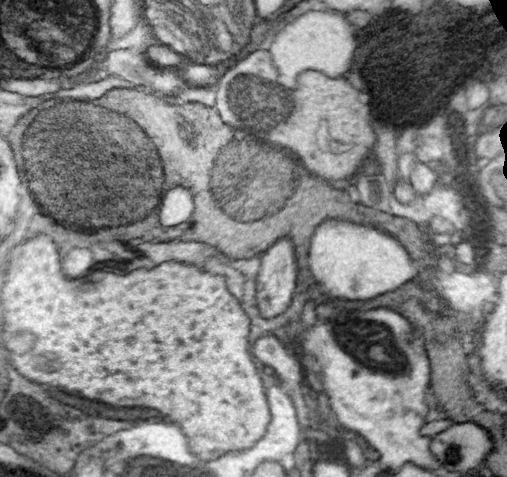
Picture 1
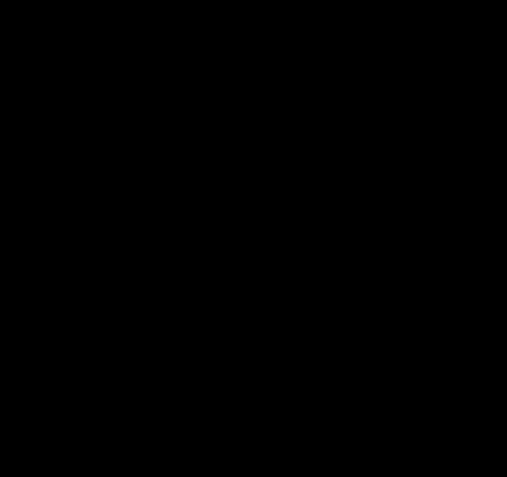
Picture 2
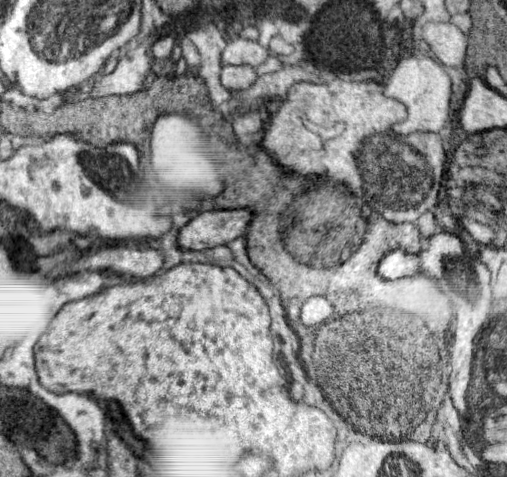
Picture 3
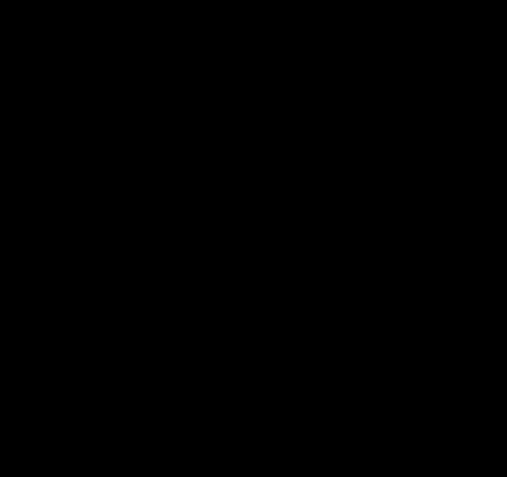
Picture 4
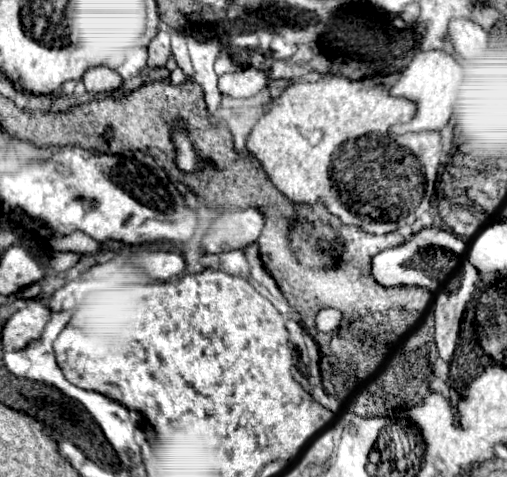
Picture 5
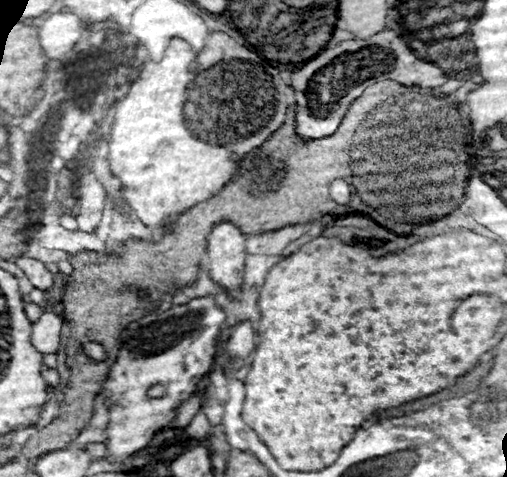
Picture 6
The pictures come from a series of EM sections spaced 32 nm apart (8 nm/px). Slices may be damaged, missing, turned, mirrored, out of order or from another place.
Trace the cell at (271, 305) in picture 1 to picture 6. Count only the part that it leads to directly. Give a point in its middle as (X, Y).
(228, 259)

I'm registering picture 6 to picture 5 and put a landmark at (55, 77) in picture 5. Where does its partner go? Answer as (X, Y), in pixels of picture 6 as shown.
(32, 378)

